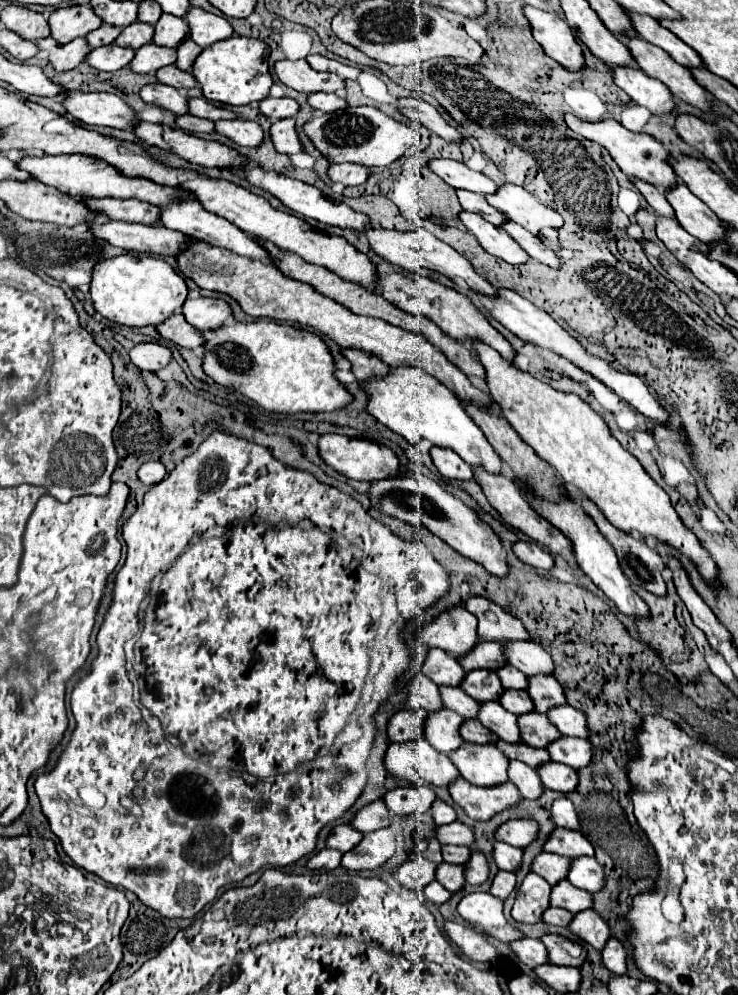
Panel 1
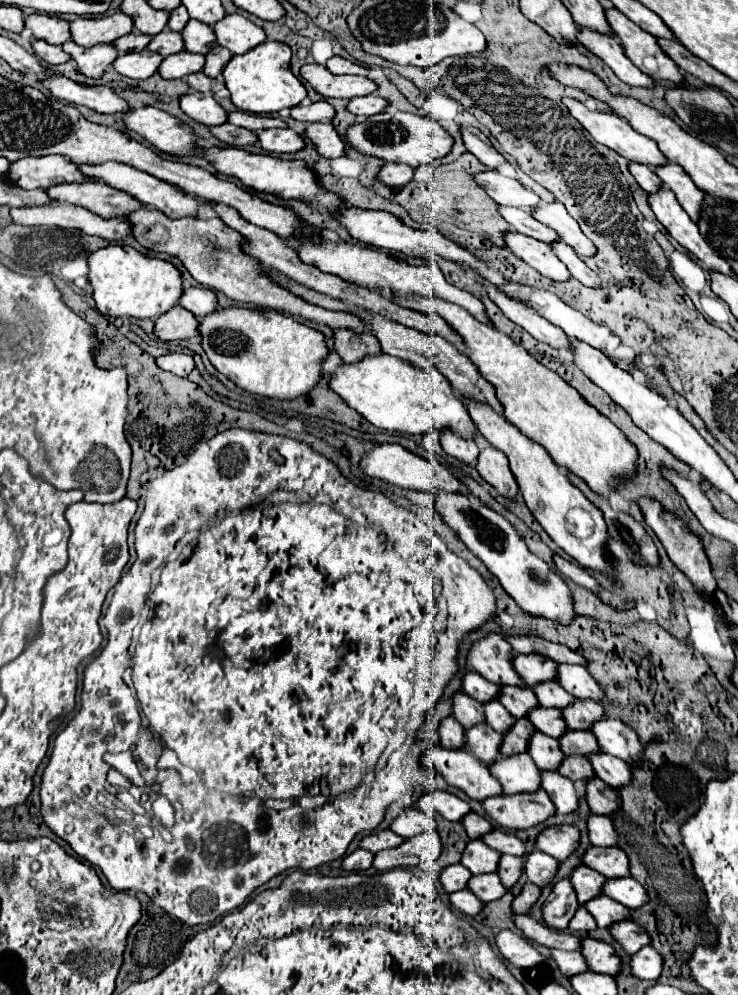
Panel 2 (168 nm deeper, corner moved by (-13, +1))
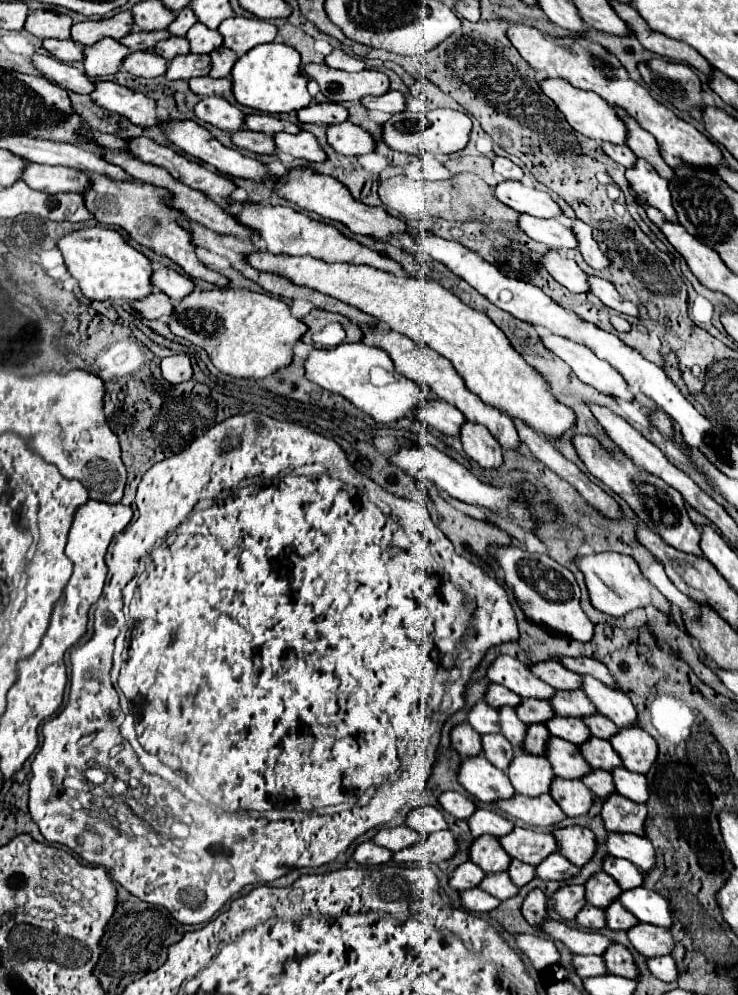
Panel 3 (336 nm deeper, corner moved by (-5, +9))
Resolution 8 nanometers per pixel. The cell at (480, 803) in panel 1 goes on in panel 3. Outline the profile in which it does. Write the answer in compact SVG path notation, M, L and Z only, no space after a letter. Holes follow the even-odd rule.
M516 794L514 798L500 800L494 806L500 808L510 818L516 818L524 824L540 826L540 828L556 826L558 822L562 822L566 818L566 814L560 810L560 806L552 800L550 794L542 794L538 798Z

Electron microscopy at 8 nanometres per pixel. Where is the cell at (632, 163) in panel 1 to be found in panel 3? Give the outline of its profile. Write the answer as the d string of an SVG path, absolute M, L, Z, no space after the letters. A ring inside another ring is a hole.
M544 78L538 82L540 84L540 90L556 104L556 108L564 114L566 122L572 126L572 130L588 136L588 138L594 138L594 140L606 140L602 142L602 150L618 164L622 164L624 168L628 166L634 166L636 162L636 156L630 152L630 148L624 144L626 142L626 126L624 122L614 114L612 106L608 102L604 102L598 94L592 94L592 92L584 92L584 90L578 90L578 88L572 88L572 84L564 78Z

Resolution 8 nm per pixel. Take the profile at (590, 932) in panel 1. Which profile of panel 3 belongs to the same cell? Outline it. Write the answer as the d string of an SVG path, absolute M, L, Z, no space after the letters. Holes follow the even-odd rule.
M640 922L632 930L628 930L628 938L632 946L646 958L656 958L656 956L668 956L674 950L674 938L668 934L666 928L658 926L648 926Z

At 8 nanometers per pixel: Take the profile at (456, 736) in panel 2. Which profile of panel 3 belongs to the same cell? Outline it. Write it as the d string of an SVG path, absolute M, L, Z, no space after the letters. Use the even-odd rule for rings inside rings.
M460 724L452 730L452 744L460 756L478 756L480 754L480 734L468 724Z

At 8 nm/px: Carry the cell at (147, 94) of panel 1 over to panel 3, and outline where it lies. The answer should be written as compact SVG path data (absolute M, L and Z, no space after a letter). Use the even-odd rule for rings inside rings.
M202 98L198 104L196 104L196 116L220 130L226 130L226 132L238 132L238 130L244 130L244 112L238 108L238 106L232 106L228 104L224 98Z

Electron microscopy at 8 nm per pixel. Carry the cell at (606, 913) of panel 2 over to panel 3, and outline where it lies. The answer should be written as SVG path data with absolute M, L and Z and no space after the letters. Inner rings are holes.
M612 902L608 908L606 908L606 918L608 918L608 928L612 930L630 930L632 926L636 926L640 920L630 914L622 902Z

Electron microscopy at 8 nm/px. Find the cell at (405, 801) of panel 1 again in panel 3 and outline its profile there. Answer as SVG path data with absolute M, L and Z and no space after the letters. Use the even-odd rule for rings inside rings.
M444 792L440 796L440 804L448 814L452 814L454 818L460 818L460 820L468 820L476 812L474 800L470 800L464 794L458 794L458 792Z

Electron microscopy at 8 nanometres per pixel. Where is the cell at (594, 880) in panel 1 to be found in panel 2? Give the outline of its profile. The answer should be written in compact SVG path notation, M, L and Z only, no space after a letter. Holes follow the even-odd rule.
M606 878L604 894L626 908L638 908L648 902L646 890L634 878Z

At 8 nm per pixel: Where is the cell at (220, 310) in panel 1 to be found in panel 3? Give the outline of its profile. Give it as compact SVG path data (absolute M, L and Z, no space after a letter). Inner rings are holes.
M156 268L152 274L152 286L160 288L174 302L182 300L186 294L194 290L194 282L188 276L176 272L174 268Z

